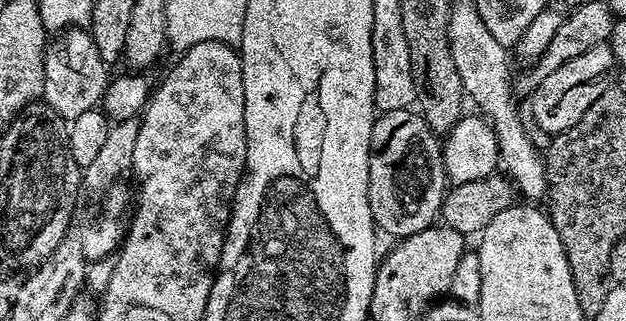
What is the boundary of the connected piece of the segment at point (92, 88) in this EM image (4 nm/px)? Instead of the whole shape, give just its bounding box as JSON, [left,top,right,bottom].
[42,27,109,121]

